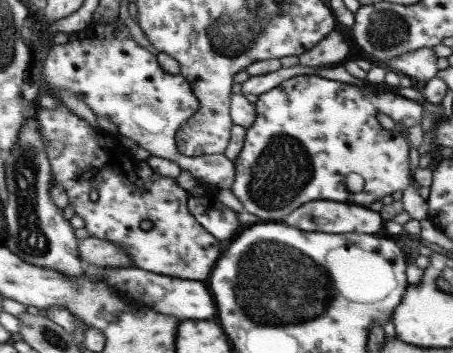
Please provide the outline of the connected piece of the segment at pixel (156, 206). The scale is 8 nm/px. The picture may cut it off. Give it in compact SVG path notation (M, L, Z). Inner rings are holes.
M63 103L56 108L42 108L34 114L45 143L51 183L64 189L68 196L67 205L74 206L74 215L84 220L84 228L88 230L90 236L118 244L130 256L134 267L180 279L202 281L208 277L212 265L220 255L220 241L196 223L187 210L188 192L178 186L174 178L161 177L156 173L152 173L149 178L138 178L134 167L136 157L131 155L130 150L126 152L126 147L112 138L108 132L98 126L93 128L70 112ZM92 187L98 189L95 201L88 200L88 192ZM140 221L150 221L150 229L142 230Z

